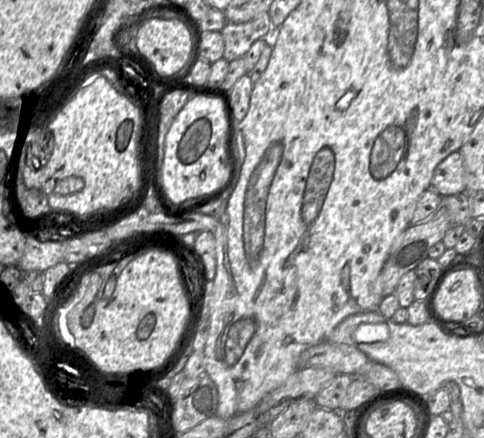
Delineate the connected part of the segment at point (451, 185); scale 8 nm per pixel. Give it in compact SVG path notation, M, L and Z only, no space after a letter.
M459 151L448 155L433 173L430 188L440 196L450 196L466 191L465 167Z

